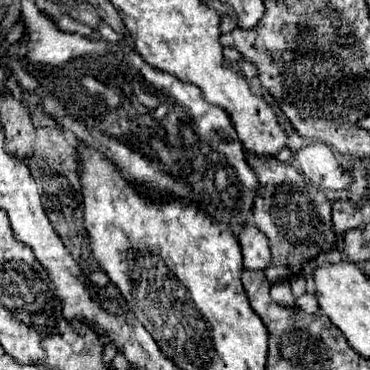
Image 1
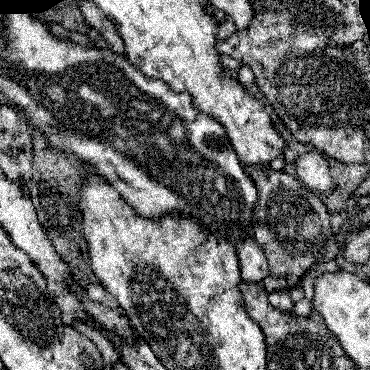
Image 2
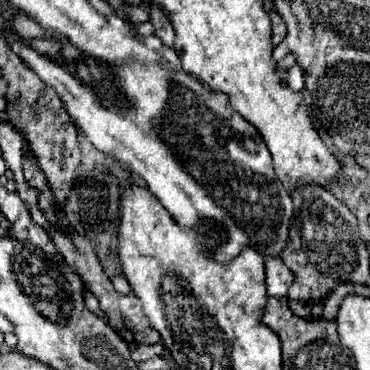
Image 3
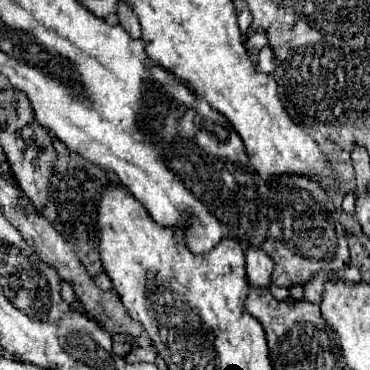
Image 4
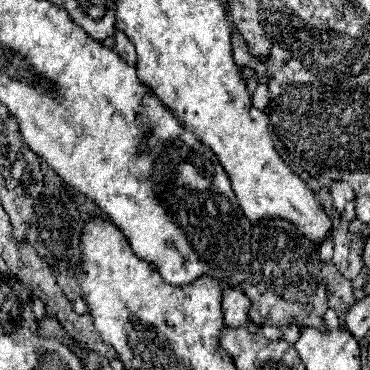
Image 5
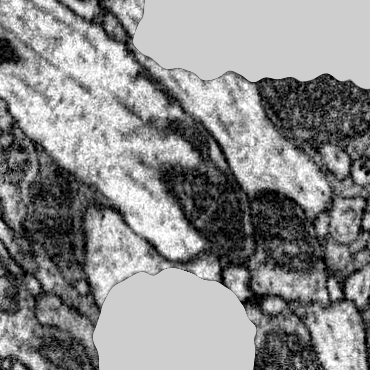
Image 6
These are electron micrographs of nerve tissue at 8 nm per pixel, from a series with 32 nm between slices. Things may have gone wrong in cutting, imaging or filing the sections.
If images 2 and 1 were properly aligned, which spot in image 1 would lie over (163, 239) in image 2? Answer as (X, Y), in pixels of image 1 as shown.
(167, 230)

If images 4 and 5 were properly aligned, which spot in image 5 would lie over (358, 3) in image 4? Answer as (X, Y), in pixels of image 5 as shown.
(354, 46)

